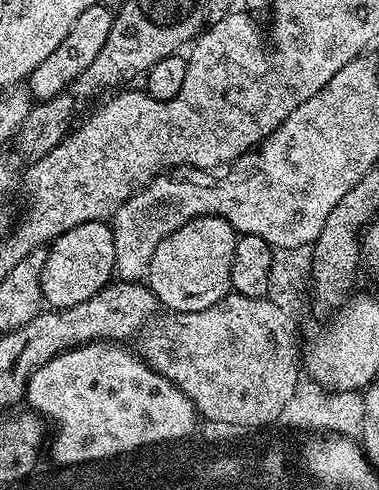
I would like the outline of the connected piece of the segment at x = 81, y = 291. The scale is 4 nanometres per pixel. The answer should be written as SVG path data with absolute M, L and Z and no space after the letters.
M89 221L88 223L80 223L80 227L72 227L68 231L64 231L48 246L47 262L44 264L44 275L42 276L43 302L51 310L57 311L76 307L76 303L84 303L88 299L92 299L92 295L96 295L103 287L109 285L115 276L115 259L114 230L107 222Z

